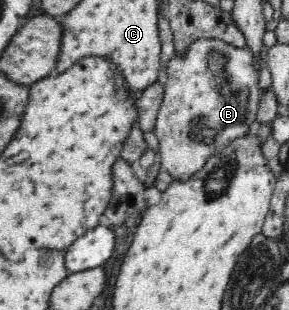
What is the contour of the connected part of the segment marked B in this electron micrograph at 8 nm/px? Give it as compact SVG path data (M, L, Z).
M196 39L189 48L189 51L184 55L184 58L174 56L167 64L167 83L164 87L164 99L158 114L156 115L156 124L154 134L157 136L158 149L161 169L167 171L173 179L184 182L187 181L194 173L201 171L206 161L213 155L219 153L227 144L230 144L235 139L241 139L249 133L252 123L257 120L257 110L260 106L261 93L259 92L258 82L259 77L256 70L253 68L253 56L247 48L233 48L233 46L223 43L221 40Z

